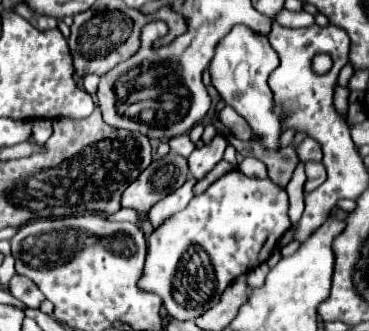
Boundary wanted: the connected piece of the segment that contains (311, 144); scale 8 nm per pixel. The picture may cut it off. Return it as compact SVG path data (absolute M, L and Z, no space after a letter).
M304 138L304 142L298 146L298 158L308 160L322 160L322 146L314 138Z

